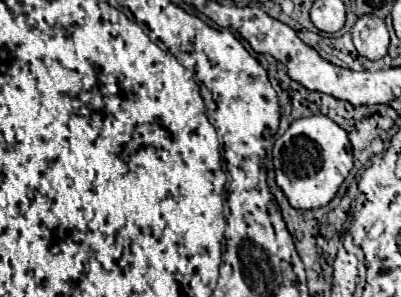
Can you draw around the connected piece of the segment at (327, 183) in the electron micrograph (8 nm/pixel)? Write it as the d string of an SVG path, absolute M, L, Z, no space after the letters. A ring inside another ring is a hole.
M313 115L295 119L273 147L275 181L295 209L327 205L353 169L353 153L347 133L329 117Z

